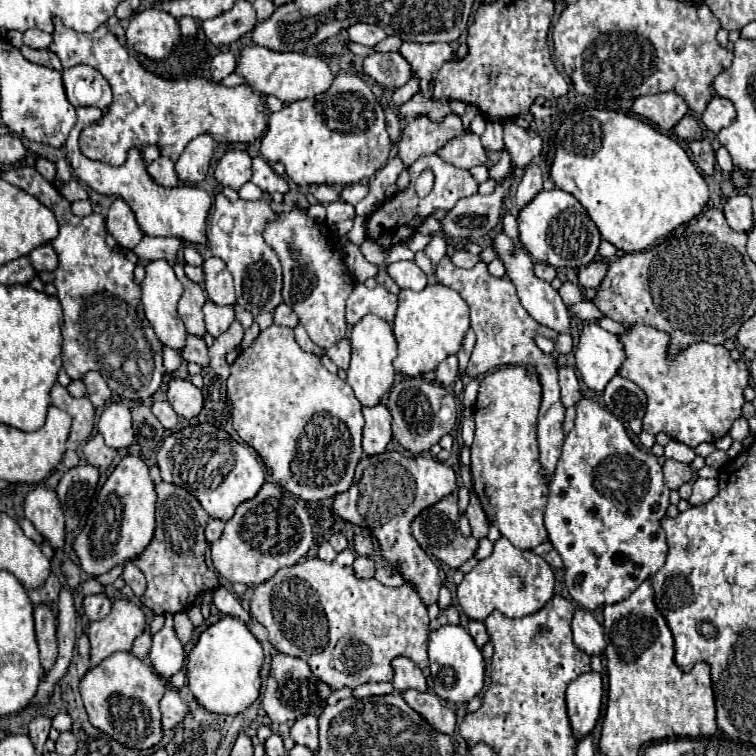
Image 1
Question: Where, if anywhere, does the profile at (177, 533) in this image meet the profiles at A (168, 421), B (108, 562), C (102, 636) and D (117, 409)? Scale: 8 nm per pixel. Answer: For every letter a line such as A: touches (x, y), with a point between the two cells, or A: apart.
A: apart
B: touches (155, 524)
C: touches (141, 605)
D: apart

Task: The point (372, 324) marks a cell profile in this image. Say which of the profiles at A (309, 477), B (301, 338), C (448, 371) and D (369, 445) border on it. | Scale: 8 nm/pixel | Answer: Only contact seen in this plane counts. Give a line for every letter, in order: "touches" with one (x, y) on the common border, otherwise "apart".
A: touches (353, 393)
B: apart
C: apart
D: touches (373, 406)

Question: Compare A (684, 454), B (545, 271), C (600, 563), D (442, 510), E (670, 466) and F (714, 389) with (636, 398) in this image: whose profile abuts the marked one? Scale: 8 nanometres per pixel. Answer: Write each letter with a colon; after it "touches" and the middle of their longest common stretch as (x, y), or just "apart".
A: apart
B: apart
C: touches (614, 415)
D: apart
E: apart
F: touches (640, 389)

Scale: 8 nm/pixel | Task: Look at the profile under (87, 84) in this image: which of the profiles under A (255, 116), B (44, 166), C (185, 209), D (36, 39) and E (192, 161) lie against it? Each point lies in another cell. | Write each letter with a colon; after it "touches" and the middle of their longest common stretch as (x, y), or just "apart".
A: touches (100, 73)
B: apart
C: touches (90, 106)
D: apart
E: apart

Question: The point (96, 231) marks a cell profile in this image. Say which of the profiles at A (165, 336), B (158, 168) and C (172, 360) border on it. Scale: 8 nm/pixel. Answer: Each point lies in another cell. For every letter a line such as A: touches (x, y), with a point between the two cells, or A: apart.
A: touches (148, 319)
B: apart
C: touches (162, 360)

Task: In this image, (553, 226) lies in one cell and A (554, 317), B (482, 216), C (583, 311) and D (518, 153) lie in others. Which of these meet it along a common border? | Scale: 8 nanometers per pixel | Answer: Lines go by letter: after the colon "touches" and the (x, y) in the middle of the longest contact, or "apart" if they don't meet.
A: touches (527, 252)
B: apart
C: apart
D: apart

